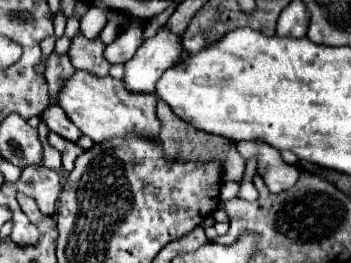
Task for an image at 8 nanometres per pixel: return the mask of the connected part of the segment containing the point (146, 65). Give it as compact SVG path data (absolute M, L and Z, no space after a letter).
M167 25L149 37L135 53L135 57L125 63L125 87L139 93L155 93L157 79L177 63L183 55L181 35L169 31Z

